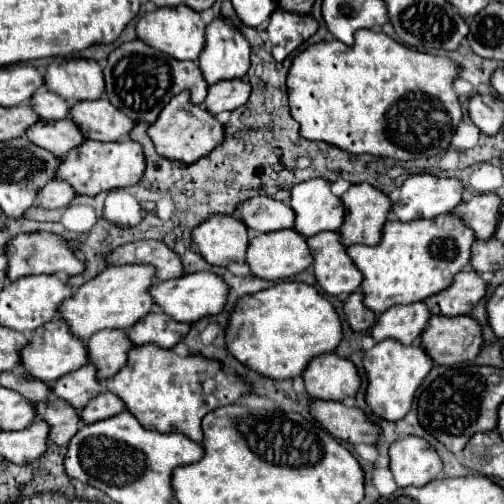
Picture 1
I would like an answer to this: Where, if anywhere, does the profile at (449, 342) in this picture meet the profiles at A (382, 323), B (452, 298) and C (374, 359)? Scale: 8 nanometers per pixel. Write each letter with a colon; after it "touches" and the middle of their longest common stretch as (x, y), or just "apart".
A: touches (424, 327)
B: touches (450, 315)
C: touches (426, 351)

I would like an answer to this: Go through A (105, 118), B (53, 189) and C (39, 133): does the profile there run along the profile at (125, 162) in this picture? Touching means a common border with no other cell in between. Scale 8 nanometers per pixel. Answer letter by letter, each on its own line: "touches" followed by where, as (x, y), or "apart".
A: touches (105, 141)
B: touches (66, 183)
C: touches (72, 148)

